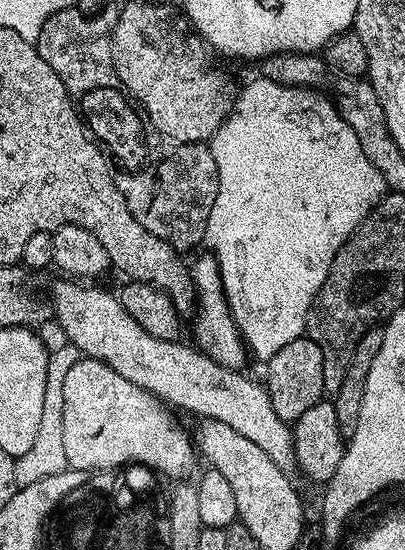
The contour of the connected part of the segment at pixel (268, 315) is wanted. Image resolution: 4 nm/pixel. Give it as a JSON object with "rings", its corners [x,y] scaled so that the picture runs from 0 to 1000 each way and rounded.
{"rings":[[[642,136],[627,140],[627,147],[610,149],[588,167],[585,180],[575,185],[575,200],[514,258],[531,289],[531,304],[541,311],[541,355],[531,355],[531,376],[521,376],[521,391],[511,398],[504,444],[516,445],[514,458],[541,478],[551,529],[560,536],[565,564],[590,595],[595,615],[605,620],[607,636],[622,647],[627,642],[644,660],[659,660],[669,645],[681,645],[694,633],[709,631],[709,624],[738,616],[753,605],[753,575],[763,571],[775,544],[788,536],[817,493],[827,464],[837,464],[847,442],[857,442],[857,435],[879,420],[886,405],[896,405],[896,398],[906,398],[911,385],[938,369],[956,349],[956,338],[926,296],[916,296],[916,289],[896,282],[896,267],[886,267],[877,238],[857,231],[857,224],[837,209],[832,193],[805,171],[800,176],[798,171],[780,169],[780,160],[773,158],[701,155]]]}

